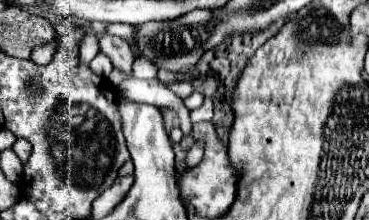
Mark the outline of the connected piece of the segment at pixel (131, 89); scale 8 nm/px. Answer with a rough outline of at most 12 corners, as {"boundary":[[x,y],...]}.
{"boundary":[[125,78],[119,88],[137,102],[169,106],[181,120],[183,136],[191,132],[189,110],[157,78]]}

